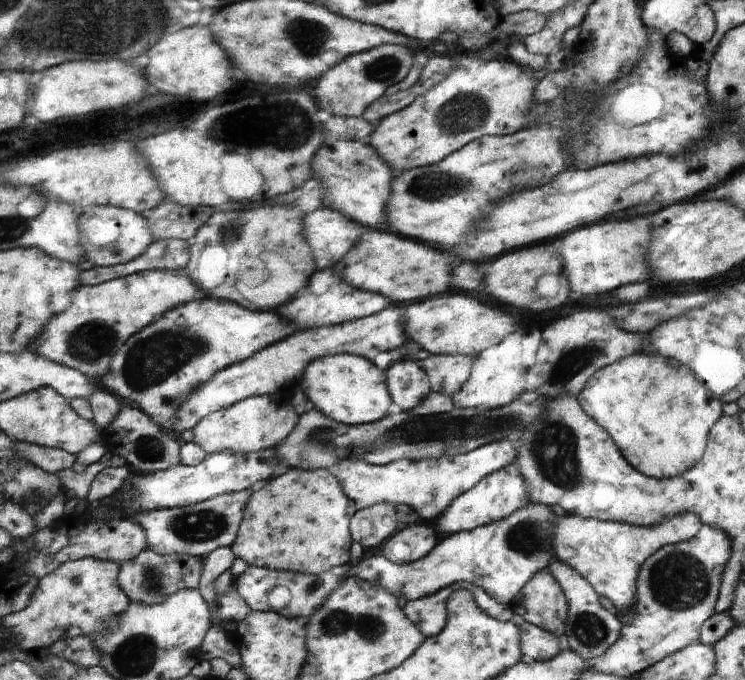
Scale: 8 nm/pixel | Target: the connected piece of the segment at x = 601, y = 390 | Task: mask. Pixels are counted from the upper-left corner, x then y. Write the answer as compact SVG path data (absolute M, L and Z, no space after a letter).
M644 352L600 369L577 398L615 440L620 454L638 472L657 479L680 476L700 462L711 429L723 416L724 402L688 366Z

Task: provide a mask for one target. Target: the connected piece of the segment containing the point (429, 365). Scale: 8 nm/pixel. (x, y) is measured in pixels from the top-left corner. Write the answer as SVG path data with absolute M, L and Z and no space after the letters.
M430 354L427 359L418 363L427 371L428 378L431 379L431 390L451 397L468 380L474 359L472 356L461 354Z

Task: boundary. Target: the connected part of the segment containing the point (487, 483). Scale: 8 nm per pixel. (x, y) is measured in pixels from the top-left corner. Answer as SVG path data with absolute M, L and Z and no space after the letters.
M512 462L511 465L488 474L478 485L452 501L448 508L436 519L435 524L438 525L438 530L445 536L471 531L491 522L503 521L504 518L510 517L511 514L516 513L517 510L528 506L530 503L531 496L527 483L524 482L524 476L520 474L518 464Z

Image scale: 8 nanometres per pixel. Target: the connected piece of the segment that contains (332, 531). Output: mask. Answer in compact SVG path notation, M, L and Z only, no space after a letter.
M290 468L285 474L274 476L270 481L259 485L251 496L248 518L243 518L244 526L239 526L240 538L236 538L236 546L229 546L236 558L241 558L252 566L310 574L318 574L322 570L330 571L334 566L348 563L352 546L350 518L356 514L356 505L347 497L343 488L340 488L339 480L332 476L331 471Z

